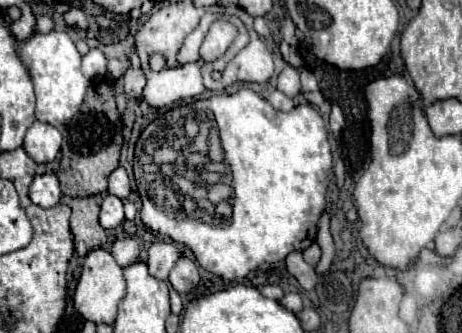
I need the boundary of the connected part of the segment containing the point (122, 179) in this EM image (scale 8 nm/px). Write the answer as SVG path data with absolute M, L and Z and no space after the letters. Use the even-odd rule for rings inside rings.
M118 167L116 171L112 171L110 179L108 179L108 193L110 195L116 195L120 199L128 197L130 193L130 181L128 181L128 175L122 167Z

